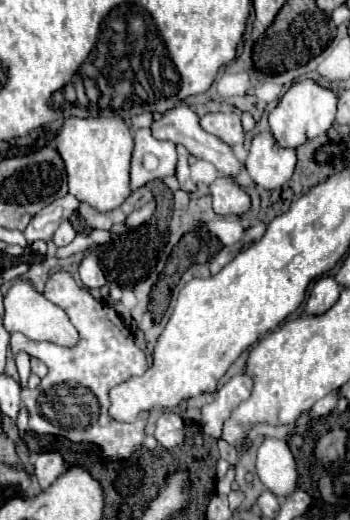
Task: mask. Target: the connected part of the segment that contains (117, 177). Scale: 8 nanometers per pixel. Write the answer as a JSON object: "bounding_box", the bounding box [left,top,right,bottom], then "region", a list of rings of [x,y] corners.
{"bounding_box":[55,118,133,212],"region":[[[67,118],[57,132],[55,150],[65,162],[69,194],[79,202],[93,206],[97,212],[111,212],[131,196],[129,162],[133,134],[123,118]]]}

